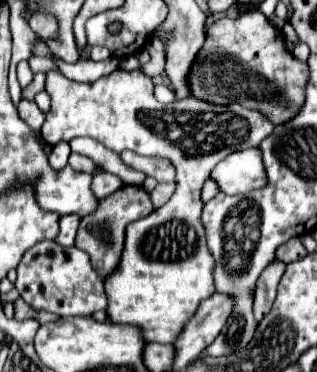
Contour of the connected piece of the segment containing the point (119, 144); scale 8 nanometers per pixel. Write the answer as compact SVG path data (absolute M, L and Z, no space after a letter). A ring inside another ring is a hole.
M115 69L113 73L101 77L95 83L77 83L69 81L59 71L47 73L45 91L51 97L51 111L43 123L43 139L49 145L59 141L70 141L79 135L87 135L103 143L107 149L121 153L125 149L135 151L139 155L155 155L167 157L173 161L177 169L177 187L173 197L151 215L133 221L127 227L125 249L117 269L105 277L105 291L107 291L107 317L111 323L127 323L137 325L143 333L145 341L155 343L171 343L175 341L177 333L195 313L197 305L215 293L213 285L213 257L207 249L205 229L201 225L201 187L209 179L211 169L225 159L233 151L241 151L247 147L259 147L259 143L273 131L273 123L253 109L245 109L243 105L211 105L193 97L181 99L171 105L163 105L153 95L151 77L143 71L121 71Z

